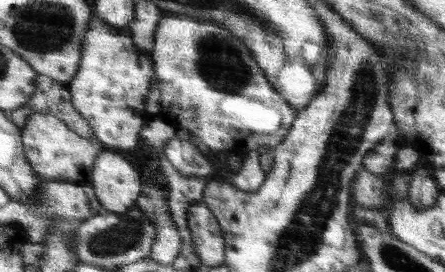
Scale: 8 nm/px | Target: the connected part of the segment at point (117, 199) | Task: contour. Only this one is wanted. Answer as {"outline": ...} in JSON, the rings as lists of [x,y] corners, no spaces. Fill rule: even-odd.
{"outline":[[[107,149],[99,153],[92,177],[105,211],[125,213],[135,207],[141,197],[142,174],[119,154],[119,150]]]}

